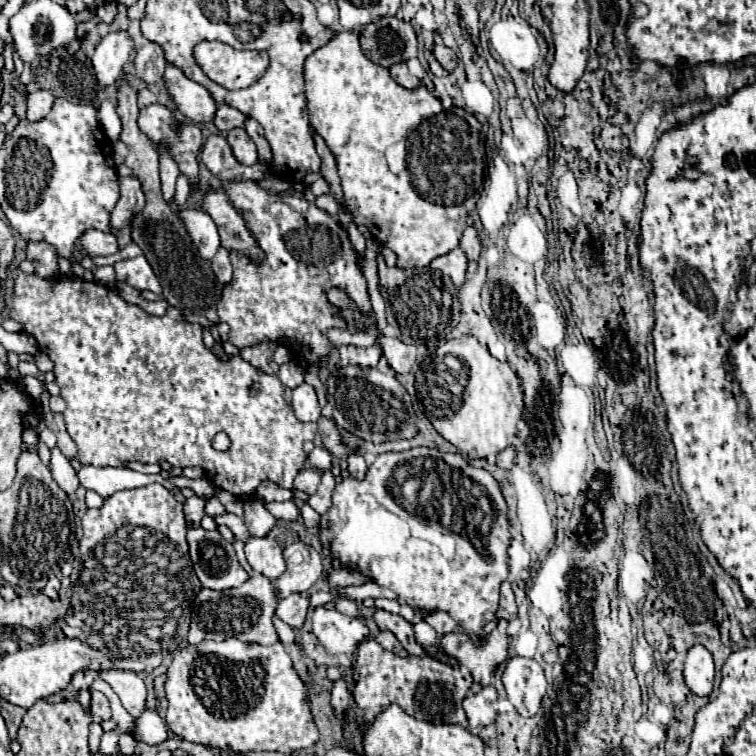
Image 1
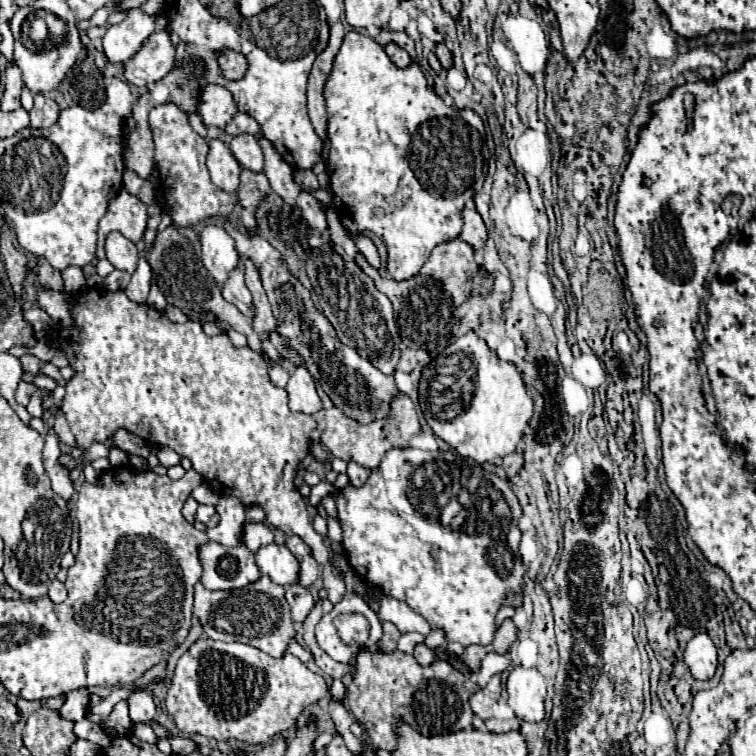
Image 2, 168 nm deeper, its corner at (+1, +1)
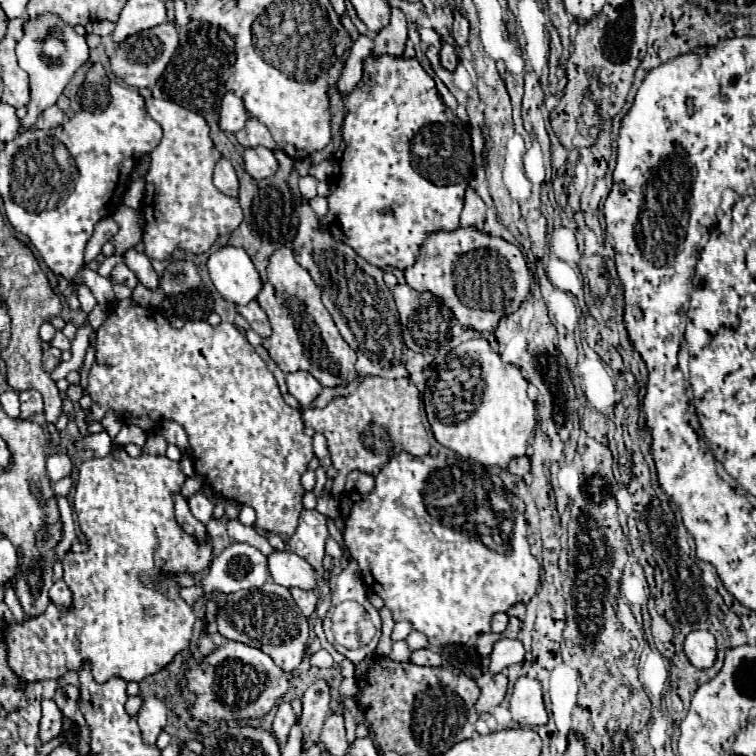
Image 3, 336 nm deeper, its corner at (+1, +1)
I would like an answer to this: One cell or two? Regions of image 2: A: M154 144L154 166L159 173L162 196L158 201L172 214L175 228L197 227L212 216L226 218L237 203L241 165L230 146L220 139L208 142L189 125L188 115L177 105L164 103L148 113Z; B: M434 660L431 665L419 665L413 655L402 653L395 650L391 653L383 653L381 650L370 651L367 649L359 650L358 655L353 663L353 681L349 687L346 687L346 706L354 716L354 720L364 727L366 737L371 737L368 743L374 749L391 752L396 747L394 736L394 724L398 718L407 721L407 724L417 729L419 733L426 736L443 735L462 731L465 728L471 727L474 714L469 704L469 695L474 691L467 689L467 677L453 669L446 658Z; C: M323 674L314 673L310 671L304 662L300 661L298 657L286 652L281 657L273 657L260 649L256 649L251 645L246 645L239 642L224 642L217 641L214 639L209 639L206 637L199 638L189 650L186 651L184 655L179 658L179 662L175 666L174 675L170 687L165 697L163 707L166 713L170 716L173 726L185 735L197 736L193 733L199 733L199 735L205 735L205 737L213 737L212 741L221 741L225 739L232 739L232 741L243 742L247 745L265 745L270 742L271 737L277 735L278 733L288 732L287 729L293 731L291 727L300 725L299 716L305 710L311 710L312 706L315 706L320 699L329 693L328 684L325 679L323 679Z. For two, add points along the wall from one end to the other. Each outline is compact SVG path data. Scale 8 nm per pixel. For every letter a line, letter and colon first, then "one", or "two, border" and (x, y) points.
A: two, border (208, 144), (205, 166), (210, 180), (225, 191), (235, 194)
B: one
C: one

